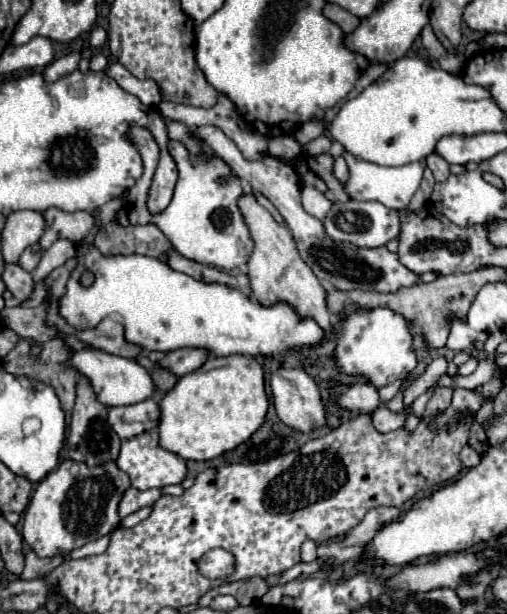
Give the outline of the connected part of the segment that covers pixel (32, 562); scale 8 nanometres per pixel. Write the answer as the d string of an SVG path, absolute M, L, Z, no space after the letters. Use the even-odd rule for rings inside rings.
M32 550L26 554L26 568L24 572L20 574L22 580L34 580L34 578L40 578L40 576L46 576L50 574L54 568L58 568L62 562L64 562L66 556L58 554L54 558L40 558L36 556Z

